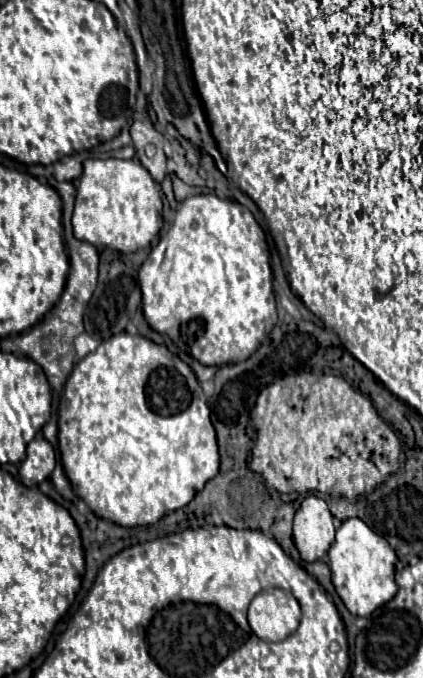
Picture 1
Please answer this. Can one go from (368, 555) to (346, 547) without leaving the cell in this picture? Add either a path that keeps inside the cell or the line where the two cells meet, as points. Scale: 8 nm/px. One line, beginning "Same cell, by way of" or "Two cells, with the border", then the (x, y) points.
Same cell, by way of (357, 547)

